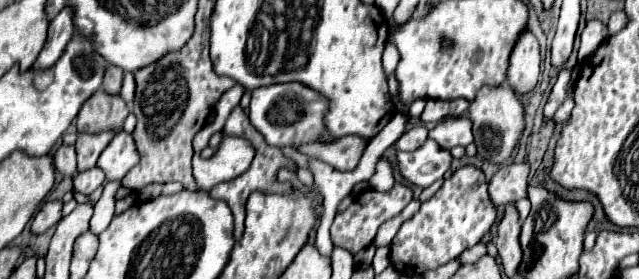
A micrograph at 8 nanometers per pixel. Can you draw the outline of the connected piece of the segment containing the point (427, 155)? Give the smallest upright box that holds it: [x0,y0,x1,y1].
[396,139,452,187]

